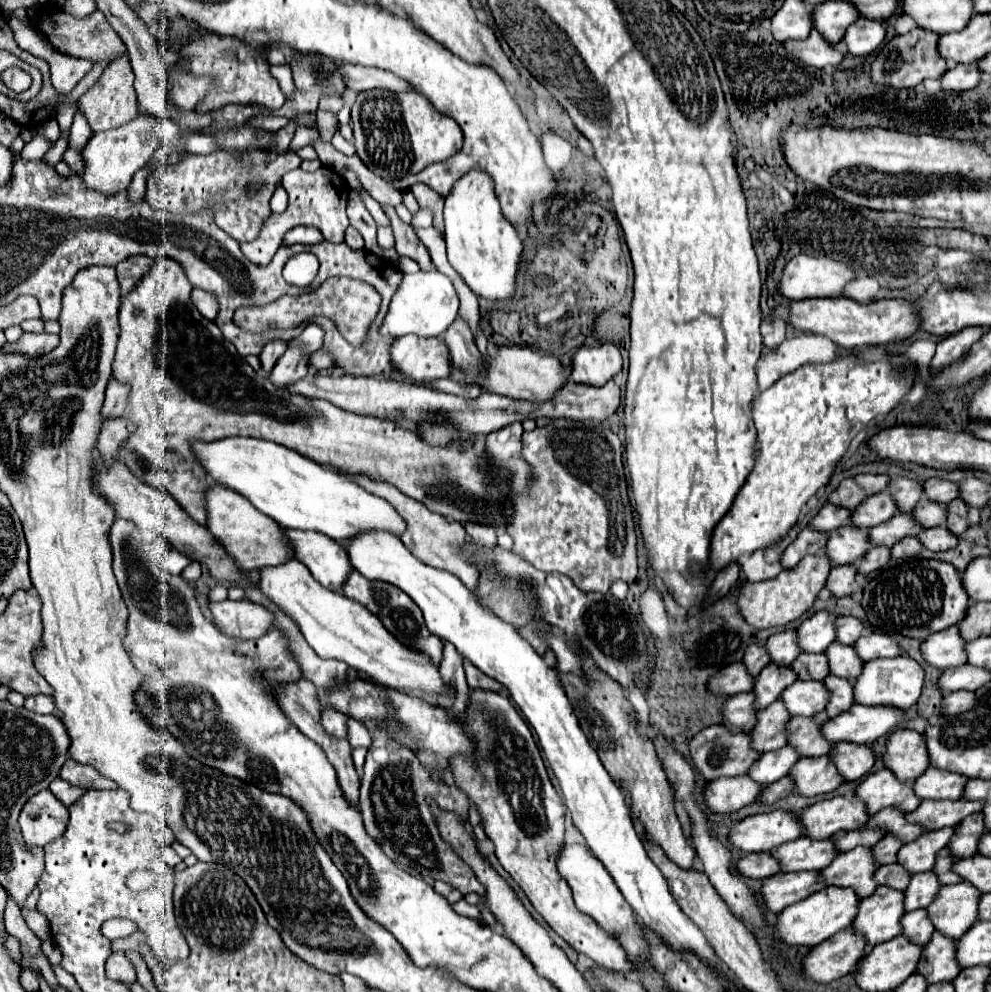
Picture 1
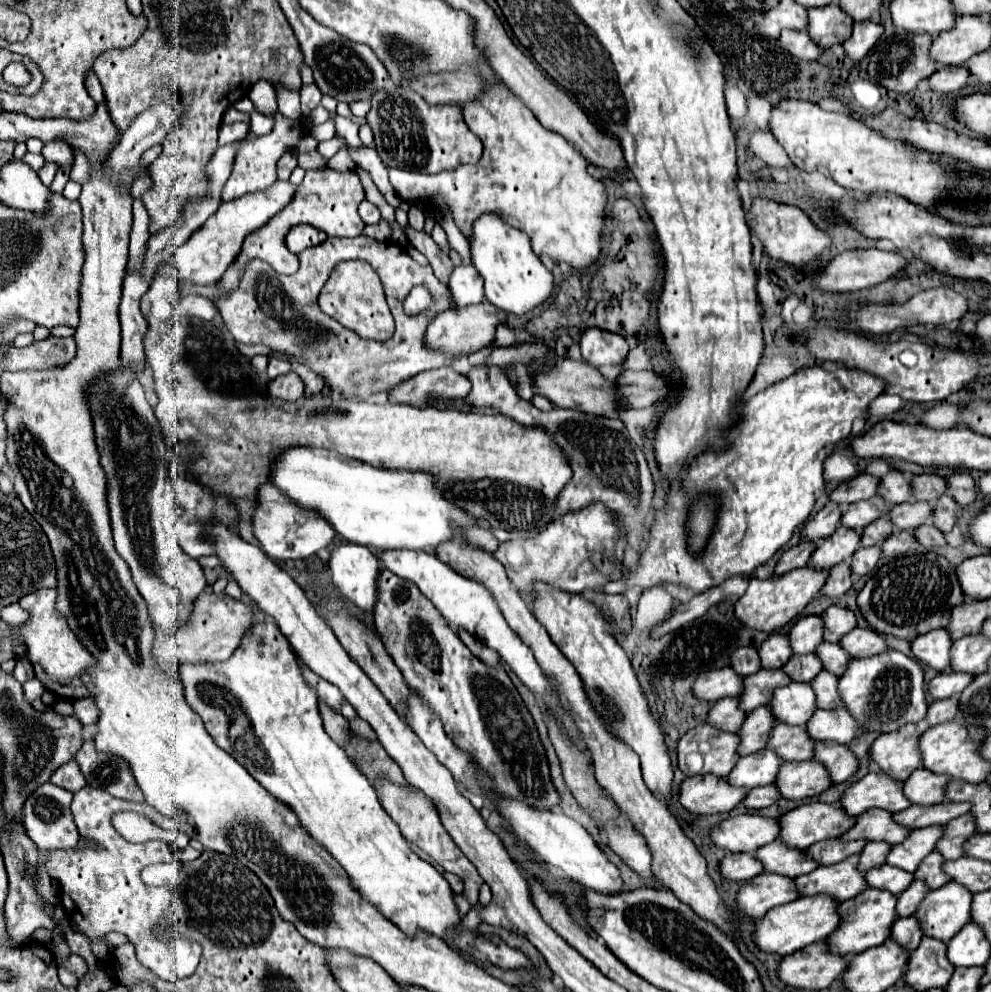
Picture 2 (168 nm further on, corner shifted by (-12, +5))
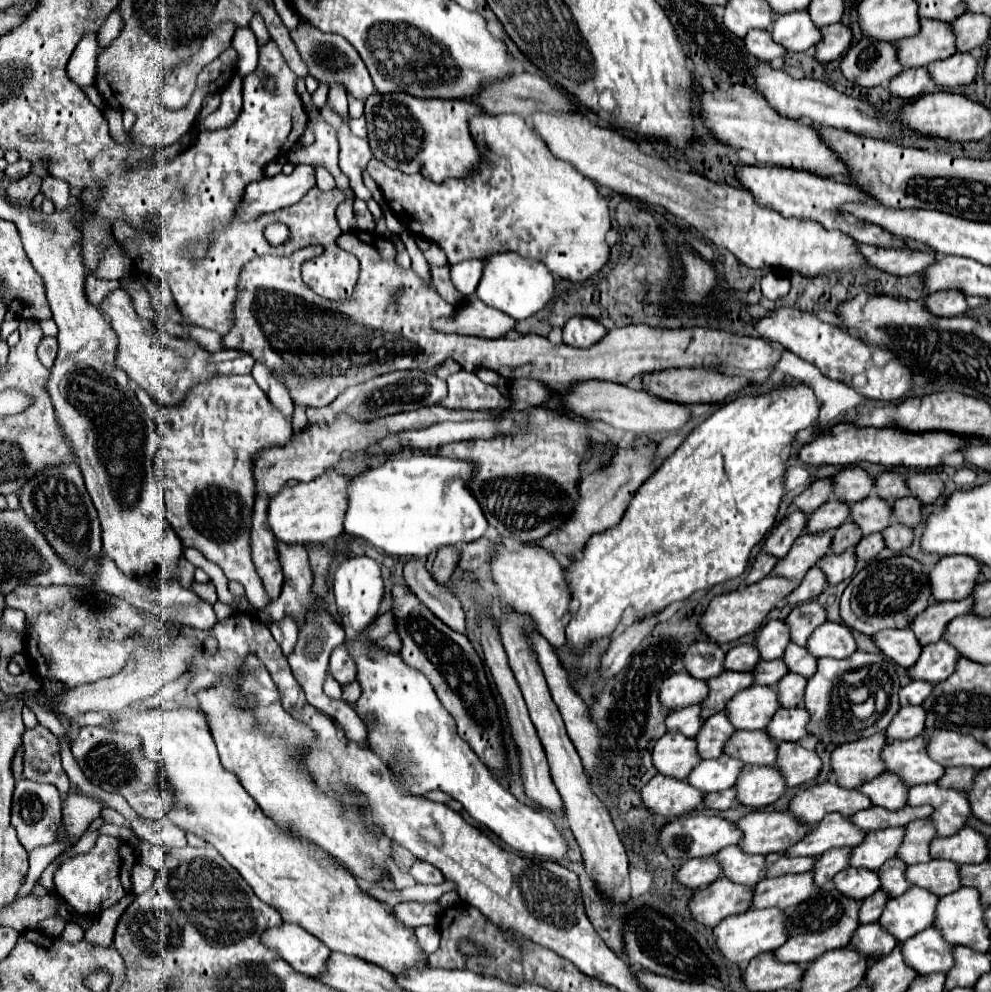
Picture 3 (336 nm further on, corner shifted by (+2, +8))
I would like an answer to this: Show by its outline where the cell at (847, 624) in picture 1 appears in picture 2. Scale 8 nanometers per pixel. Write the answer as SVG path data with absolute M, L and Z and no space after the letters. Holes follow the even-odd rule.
M830 606L826 612L820 614L824 618L824 640L826 642L838 642L846 632L856 628L856 616L852 610L844 606Z

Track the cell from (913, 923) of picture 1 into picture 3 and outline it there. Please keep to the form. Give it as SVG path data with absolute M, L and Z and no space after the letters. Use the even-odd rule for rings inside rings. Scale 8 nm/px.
M868 923L868 925L860 925L858 931L854 933L852 947L878 959L882 955L888 955L896 947L896 939L882 925Z

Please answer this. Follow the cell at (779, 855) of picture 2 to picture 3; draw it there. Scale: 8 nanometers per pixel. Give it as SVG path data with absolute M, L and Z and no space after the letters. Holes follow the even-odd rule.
M738 845L718 851L716 859L720 859L724 875L736 883L756 885L758 881L762 881L766 877L766 871L768 871L764 855L744 853Z

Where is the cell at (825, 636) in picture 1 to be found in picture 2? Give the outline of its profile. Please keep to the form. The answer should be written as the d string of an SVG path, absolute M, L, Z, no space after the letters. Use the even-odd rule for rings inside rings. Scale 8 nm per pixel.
M820 616L800 618L792 626L788 638L794 654L812 654L816 646L822 642L822 618Z

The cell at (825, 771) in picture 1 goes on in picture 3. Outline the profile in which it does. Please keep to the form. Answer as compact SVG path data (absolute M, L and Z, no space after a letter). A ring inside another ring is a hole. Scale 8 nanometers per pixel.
M746 765L736 783L738 787L738 803L750 805L754 809L762 809L786 793L786 781L778 767L764 765Z

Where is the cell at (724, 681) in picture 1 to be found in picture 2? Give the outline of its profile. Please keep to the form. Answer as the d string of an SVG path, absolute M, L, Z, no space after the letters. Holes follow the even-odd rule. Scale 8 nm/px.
M732 668L708 670L696 678L692 684L692 694L704 702L718 702L728 696L738 696L742 692L742 676Z

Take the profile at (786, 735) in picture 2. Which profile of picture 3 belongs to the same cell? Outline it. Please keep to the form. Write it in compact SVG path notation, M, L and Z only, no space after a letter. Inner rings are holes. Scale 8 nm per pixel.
M736 731L734 739L726 743L726 753L742 759L748 765L774 765L778 757L778 745L764 731Z

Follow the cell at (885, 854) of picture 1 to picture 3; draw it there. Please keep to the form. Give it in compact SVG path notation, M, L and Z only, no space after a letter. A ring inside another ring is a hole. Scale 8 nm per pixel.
M840 847L840 849L834 849L834 851L826 851L826 855L822 855L812 869L814 871L814 881L818 883L818 887L826 885L828 881L832 881L832 877L836 873L846 869L850 865L850 857L852 857L850 847Z

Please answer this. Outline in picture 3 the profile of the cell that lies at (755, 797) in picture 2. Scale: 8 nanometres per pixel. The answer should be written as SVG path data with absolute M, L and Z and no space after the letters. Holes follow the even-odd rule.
M730 787L726 791L718 791L718 793L708 793L706 795L706 807L710 807L710 809L724 811L724 809L730 809L730 807L736 807L736 805L738 805L736 787Z

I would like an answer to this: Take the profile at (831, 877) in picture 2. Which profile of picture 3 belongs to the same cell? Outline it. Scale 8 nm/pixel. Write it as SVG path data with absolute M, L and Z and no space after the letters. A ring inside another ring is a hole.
M798 873L798 875L782 875L774 879L762 879L762 883L754 889L754 907L796 907L806 899L818 895L820 887L814 883L814 873Z

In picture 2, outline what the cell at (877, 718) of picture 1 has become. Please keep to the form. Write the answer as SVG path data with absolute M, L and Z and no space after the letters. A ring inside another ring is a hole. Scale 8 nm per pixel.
M846 708L816 710L816 714L812 714L812 718L808 720L806 730L812 740L840 744L848 744L858 732L862 732L860 724L856 724Z

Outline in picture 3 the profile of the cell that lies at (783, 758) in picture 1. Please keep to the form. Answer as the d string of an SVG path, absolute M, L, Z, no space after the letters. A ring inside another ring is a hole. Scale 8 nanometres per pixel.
M722 755L718 759L708 759L698 763L698 767L694 767L694 771L688 775L688 783L706 793L724 791L726 787L736 785L742 769L744 769L742 759Z

